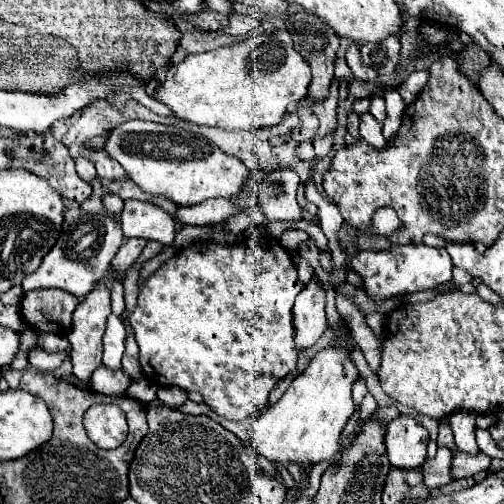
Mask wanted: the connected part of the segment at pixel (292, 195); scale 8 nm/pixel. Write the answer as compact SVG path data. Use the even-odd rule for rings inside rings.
M292 169L270 171L264 183L256 183L256 175L252 173L242 193L254 191L260 197L260 205L264 207L268 221L302 219L300 205L296 201L298 183L300 183L300 177Z

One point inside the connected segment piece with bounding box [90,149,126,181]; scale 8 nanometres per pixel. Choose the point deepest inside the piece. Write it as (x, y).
(106, 166)

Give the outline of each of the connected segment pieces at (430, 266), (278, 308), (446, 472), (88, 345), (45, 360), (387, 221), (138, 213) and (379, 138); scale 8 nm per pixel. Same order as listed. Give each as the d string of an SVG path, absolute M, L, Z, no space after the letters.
M408 243L408 245L392 245L390 249L384 249L384 251L360 251L358 255L354 255L350 259L350 267L352 267L352 271L356 271L360 275L364 291L376 299L388 299L388 297L406 295L406 293L424 291L424 289L438 289L440 285L452 281L452 259L444 247L436 249L436 247L428 247L428 245Z
M260 235L260 243L248 241L236 247L228 247L228 245L218 245L212 241L194 241L192 245L184 247L182 251L178 251L172 259L168 259L166 263L162 263L142 285L140 293L138 293L138 303L134 307L134 311L130 313L130 325L136 333L136 343L140 347L140 365L142 365L142 373L152 379L154 383L162 385L162 387L180 387L184 391L196 391L204 397L204 403L220 417L230 419L230 421L242 421L248 417L254 417L258 411L262 411L268 405L268 395L274 389L274 385L278 383L278 379L282 379L286 373L296 369L298 363L298 351L294 345L294 323L292 323L292 305L296 295L300 293L300 289L304 287L304 283L298 279L298 271L294 265L292 255L280 245L280 241L272 235Z
M438 447L436 457L428 459L422 465L422 475L424 475L426 487L436 489L436 487L452 483L453 477L450 467L452 467L452 453L448 453L446 447Z
M102 279L96 287L78 303L76 311L72 313L72 329L68 333L70 339L70 359L74 365L74 375L88 383L92 371L102 365L102 335L106 331L106 317L110 315L110 287Z
M33 349L28 355L28 361L32 366L43 372L50 372L58 368L67 356L67 351L58 353L46 353L41 349Z
M376 211L372 225L374 225L376 235L388 237L388 235L392 235L392 233L398 229L400 219L398 219L396 211Z
M130 199L124 203L124 211L120 217L122 217L122 231L126 239L142 237L142 239L156 239L164 245L170 245L176 237L174 217L154 203Z
M370 111L360 115L360 137L366 139L376 149L384 149L384 145L386 145L386 139L382 135L382 123L376 121Z

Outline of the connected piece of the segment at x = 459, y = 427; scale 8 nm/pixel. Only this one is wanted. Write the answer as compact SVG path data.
M456 411L450 415L450 427L454 431L456 447L462 453L480 453L476 439L474 439L474 419L476 415L470 411Z

